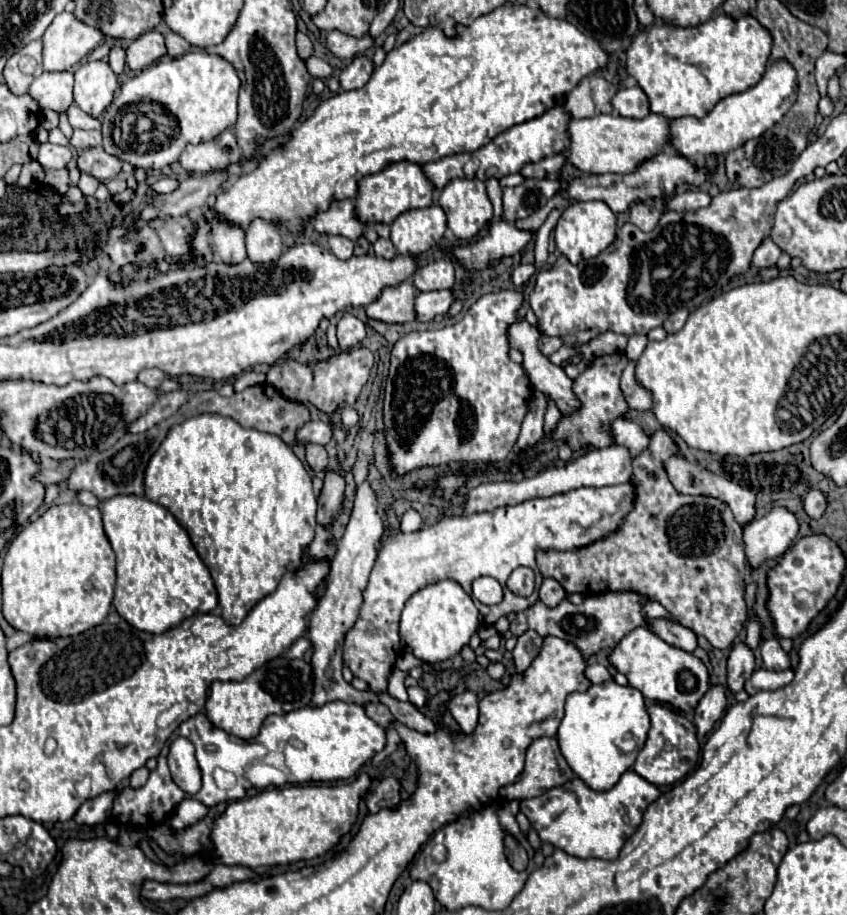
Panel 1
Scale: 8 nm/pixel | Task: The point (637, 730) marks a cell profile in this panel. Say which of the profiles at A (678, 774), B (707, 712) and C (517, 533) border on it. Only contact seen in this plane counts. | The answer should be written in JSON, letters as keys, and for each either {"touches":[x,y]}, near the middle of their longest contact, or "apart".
{"A":{"touches":[646,738]},"B":"apart","C":"apart"}

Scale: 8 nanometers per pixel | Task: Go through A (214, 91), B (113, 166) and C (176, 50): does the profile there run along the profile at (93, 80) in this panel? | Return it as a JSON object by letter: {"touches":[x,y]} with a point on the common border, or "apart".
{"A":{"touches":[111,101]},"B":"apart","C":"apart"}

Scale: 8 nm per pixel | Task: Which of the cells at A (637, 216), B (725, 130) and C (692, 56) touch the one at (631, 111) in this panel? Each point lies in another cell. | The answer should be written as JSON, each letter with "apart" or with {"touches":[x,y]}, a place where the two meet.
{"A":"apart","B":"apart","C":{"touches":[646,97]}}

